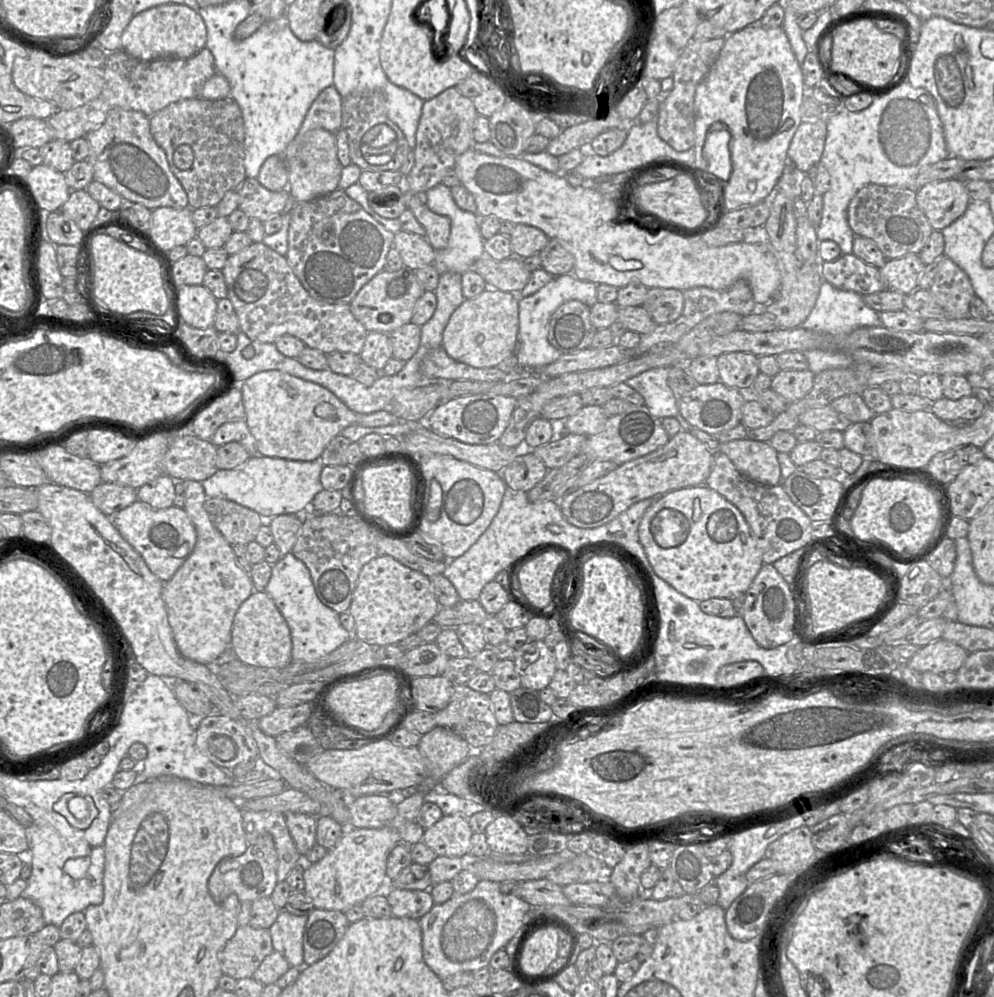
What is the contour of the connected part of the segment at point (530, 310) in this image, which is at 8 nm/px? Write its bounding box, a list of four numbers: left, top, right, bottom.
[516,273,598,370]

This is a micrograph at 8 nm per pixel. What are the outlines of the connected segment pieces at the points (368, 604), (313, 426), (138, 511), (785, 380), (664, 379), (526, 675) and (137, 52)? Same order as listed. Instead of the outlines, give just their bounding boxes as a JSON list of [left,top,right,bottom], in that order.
[[349,555,440,647],[240,370,406,461],[110,500,196,583],[771,370,815,403],[626,367,693,433],[513,640,557,691],[120,4,206,61]]

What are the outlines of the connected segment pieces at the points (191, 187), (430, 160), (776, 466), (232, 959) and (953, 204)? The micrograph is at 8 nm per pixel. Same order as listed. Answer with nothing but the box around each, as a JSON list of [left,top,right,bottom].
[[149,97,247,209],[405,87,477,192],[719,438,781,486],[219,925,274,980],[916,179,970,231]]

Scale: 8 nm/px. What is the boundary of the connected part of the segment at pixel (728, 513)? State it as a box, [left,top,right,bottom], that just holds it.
[638,484,763,602]

